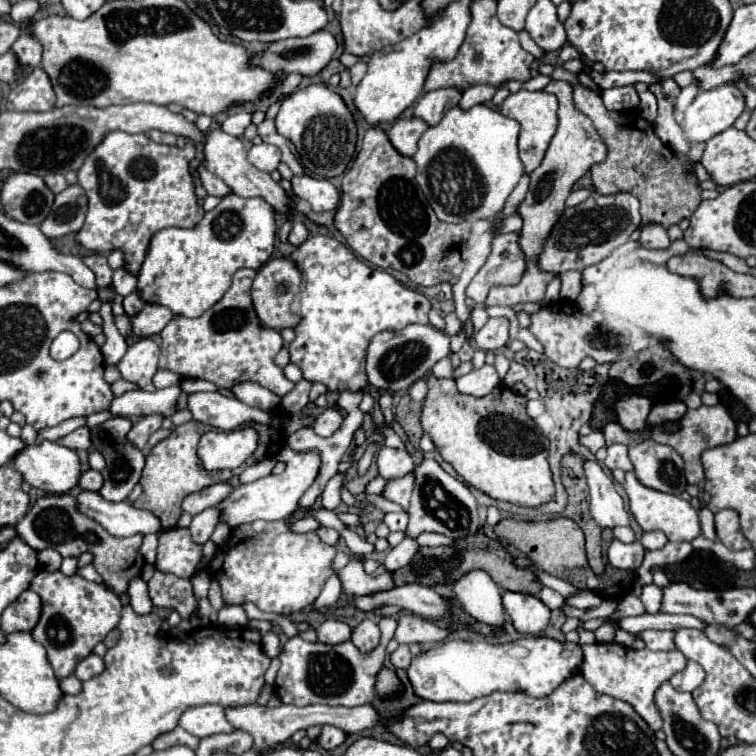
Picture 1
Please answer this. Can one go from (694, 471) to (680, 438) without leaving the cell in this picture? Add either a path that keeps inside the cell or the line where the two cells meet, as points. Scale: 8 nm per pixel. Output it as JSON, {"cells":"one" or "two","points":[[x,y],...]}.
{"cells":"one","points":[[688,454]]}

